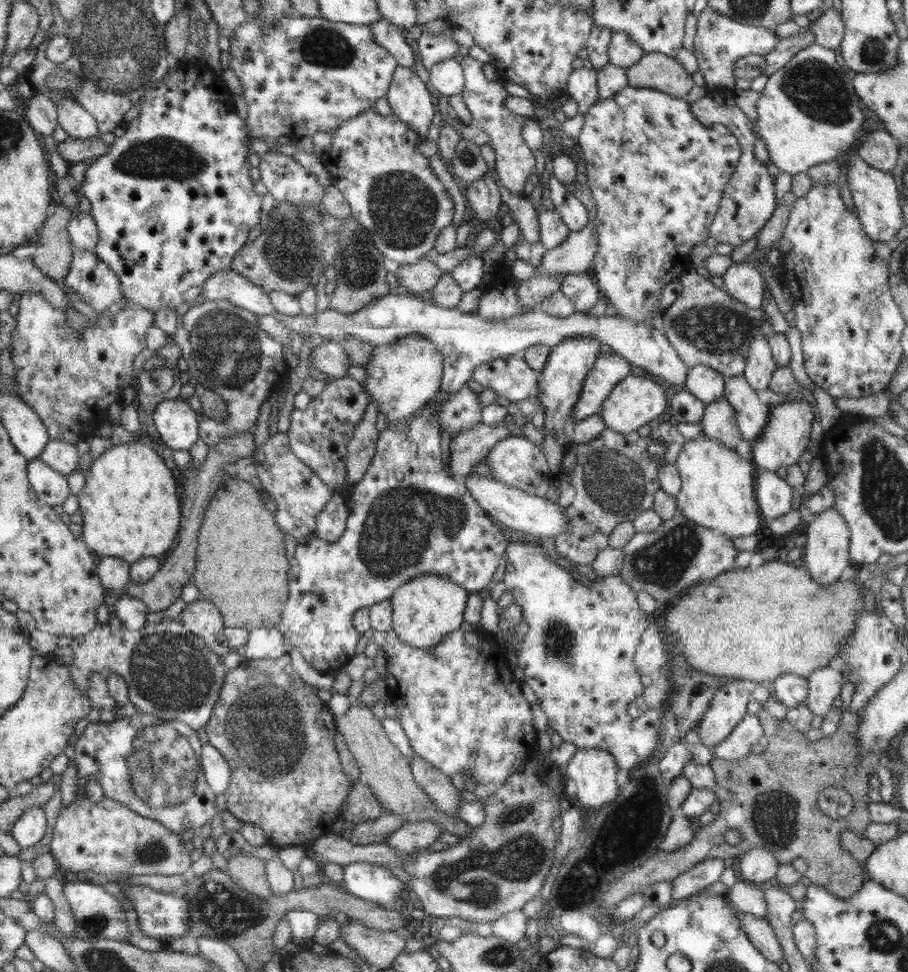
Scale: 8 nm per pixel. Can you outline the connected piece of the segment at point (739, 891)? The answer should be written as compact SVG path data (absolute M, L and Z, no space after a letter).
M737 879L734 887L727 891L726 897L731 899L731 904L738 911L747 912L762 919L767 916L767 904L762 887L755 883Z

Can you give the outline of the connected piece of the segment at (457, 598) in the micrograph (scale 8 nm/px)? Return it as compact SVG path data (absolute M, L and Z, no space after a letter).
M422 574L399 586L392 598L389 598L393 610L391 629L402 643L413 648L436 646L446 639L447 634L460 628L468 595L469 592L464 587L454 584L446 577Z

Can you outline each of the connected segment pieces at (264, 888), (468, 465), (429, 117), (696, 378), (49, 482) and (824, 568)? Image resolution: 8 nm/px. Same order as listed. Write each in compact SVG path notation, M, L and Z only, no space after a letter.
M239 853L229 858L227 873L231 879L246 892L269 898L271 886L265 871L265 862L254 855Z
M500 422L496 426L476 423L474 428L460 431L451 444L451 469L455 478L462 480L472 474L475 464L487 458L496 444L502 438L510 436L506 423Z
M396 67L385 97L392 112L423 138L431 121L438 119L432 94L416 72L408 67Z
M695 364L688 369L685 380L685 389L688 392L691 392L705 405L716 402L723 397L727 379L725 375L705 364Z
M39 458L27 461L27 477L36 496L50 506L62 505L70 494L66 475L52 470Z
M830 507L820 511L817 517L809 518L805 522L806 545L802 547L806 570L818 584L832 584L839 580L846 566L853 565L849 558L850 529L843 516L834 508Z

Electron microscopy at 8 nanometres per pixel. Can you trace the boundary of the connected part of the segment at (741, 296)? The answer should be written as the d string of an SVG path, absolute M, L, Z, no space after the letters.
M732 263L721 276L724 290L747 308L763 309L766 305L766 286L761 273L745 263Z

